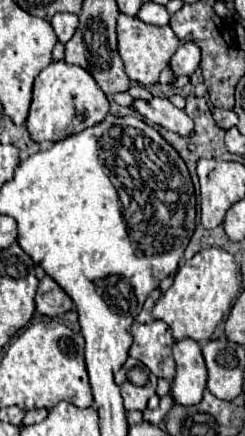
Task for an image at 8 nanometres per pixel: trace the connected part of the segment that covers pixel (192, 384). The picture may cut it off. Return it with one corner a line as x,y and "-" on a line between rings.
195,340
175,342
173,358
177,364
177,374
171,384
171,398
175,404
195,406
197,402
201,402
201,394
207,382
201,348

